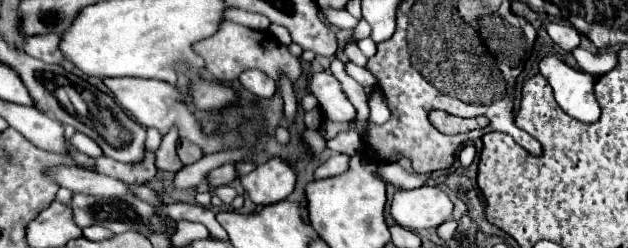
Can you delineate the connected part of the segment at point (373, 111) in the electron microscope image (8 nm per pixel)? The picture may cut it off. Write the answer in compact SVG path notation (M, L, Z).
M374 88L366 90L368 94L368 106L370 106L370 122L374 124L384 124L390 118L390 110L382 100L382 94Z

